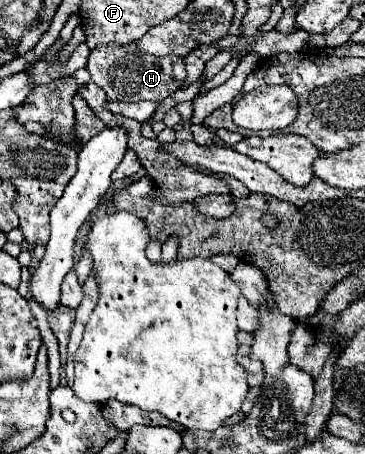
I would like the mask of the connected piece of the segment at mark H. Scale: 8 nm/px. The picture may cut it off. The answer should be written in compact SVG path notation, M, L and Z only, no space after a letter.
M131 42L131 46L105 44L91 50L87 58L87 70L95 80L95 84L107 92L109 100L121 100L121 102L141 102L141 100L161 102L169 94L173 94L179 88L179 82L183 82L187 76L183 58L179 56L155 58L149 54L139 54L135 42Z

